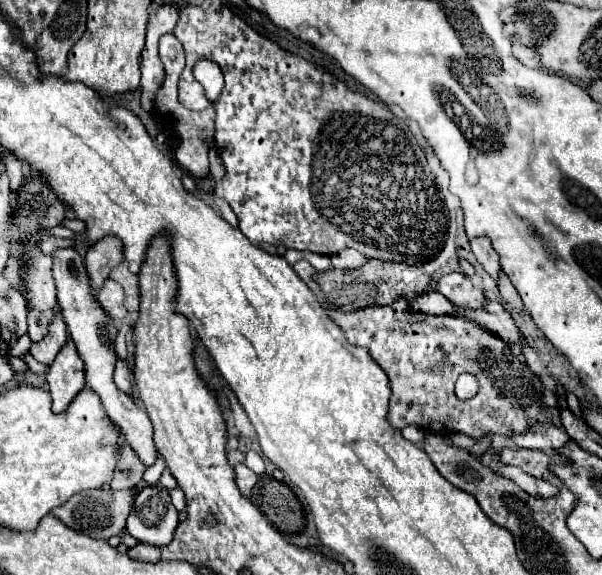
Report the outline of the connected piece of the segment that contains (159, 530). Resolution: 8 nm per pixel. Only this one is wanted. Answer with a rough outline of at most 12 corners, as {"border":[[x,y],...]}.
{"border":[[144,486],[126,530],[142,544],[166,546],[178,526],[170,494]]}

